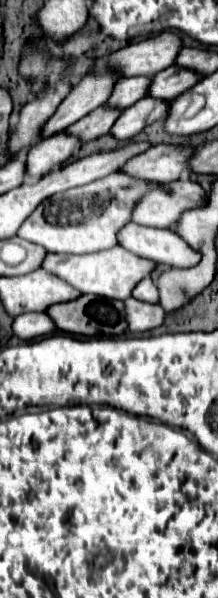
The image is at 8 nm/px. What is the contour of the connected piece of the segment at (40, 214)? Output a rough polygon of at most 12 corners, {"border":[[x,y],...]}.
{"border":[[120,172],[40,202],[18,236],[58,254],[116,246],[140,192]]}

